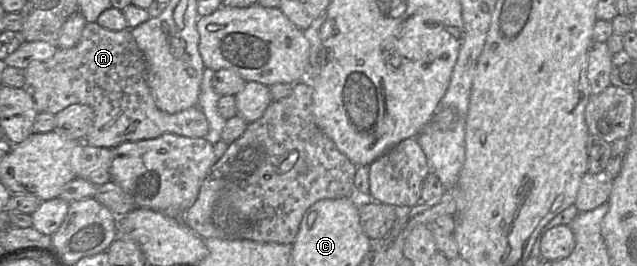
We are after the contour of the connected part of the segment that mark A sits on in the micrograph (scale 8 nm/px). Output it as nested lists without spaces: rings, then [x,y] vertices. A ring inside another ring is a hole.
[[[87,22],[75,46],[58,48],[48,60],[31,62],[24,69],[24,75],[25,84],[22,88],[31,95],[38,112],[56,114],[72,104],[84,104],[93,108],[94,123],[84,142],[95,147],[115,148],[124,142],[153,139],[164,133],[205,138],[209,131],[209,122],[199,106],[177,113],[167,113],[157,107],[147,83],[147,61],[131,29],[113,31],[96,22]]]

